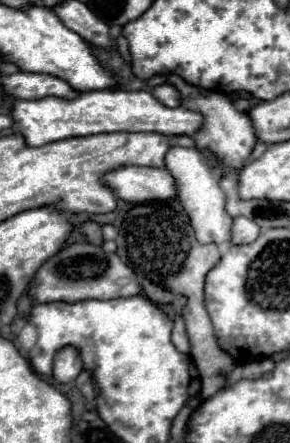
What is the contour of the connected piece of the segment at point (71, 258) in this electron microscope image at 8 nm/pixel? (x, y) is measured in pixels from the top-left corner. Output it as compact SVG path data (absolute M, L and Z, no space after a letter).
M73 243L61 249L55 257L43 263L37 271L37 285L31 295L41 303L49 301L83 301L83 299L115 299L115 297L135 297L141 295L141 283L131 267L127 267L119 255L105 253L101 247L87 243Z

